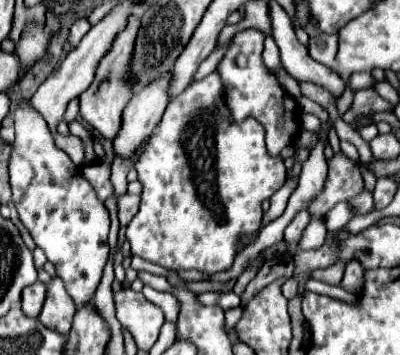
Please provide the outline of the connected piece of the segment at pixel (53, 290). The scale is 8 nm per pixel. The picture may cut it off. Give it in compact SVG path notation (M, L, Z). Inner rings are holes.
M54 277L52 283L48 285L48 295L40 313L40 321L48 327L54 329L62 335L68 335L70 327L72 327L72 317L74 317L76 305L72 301L72 297L66 293L64 283L60 277Z

